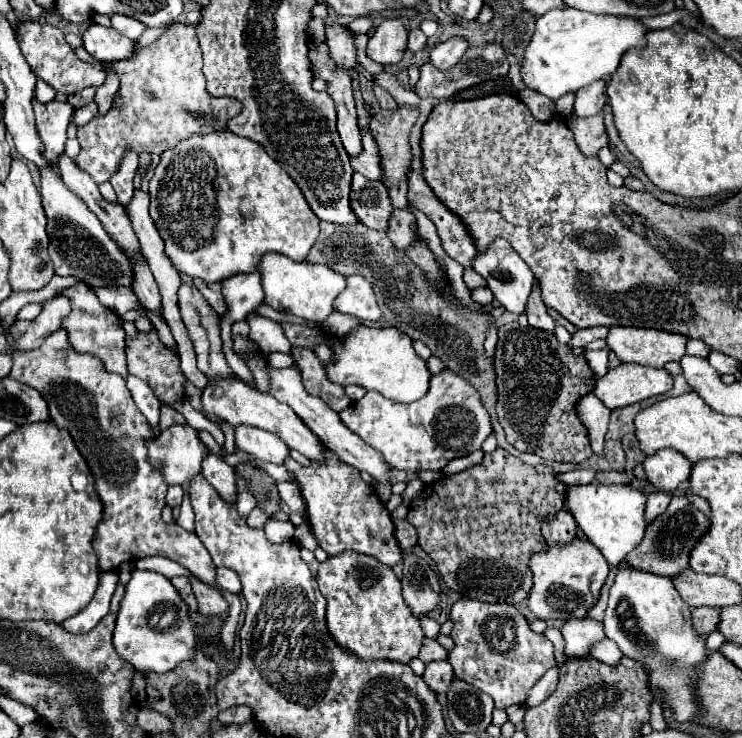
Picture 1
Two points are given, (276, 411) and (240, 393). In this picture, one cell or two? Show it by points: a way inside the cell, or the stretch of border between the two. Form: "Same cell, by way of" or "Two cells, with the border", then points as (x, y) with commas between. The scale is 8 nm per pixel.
Same cell, by way of (258, 398)

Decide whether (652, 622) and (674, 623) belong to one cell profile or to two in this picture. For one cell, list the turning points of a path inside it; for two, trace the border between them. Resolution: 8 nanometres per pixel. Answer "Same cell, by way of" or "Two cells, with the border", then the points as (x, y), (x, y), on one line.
Same cell, by way of (663, 622)

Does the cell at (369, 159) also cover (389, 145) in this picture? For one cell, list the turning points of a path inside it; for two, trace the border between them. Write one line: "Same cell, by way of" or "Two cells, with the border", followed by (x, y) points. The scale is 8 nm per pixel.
Two cells, with the border (369, 129), (371, 130), (373, 139), (377, 142), (377, 149), (379, 149), (381, 165), (384, 169), (385, 174), (385, 180), (383, 182)

